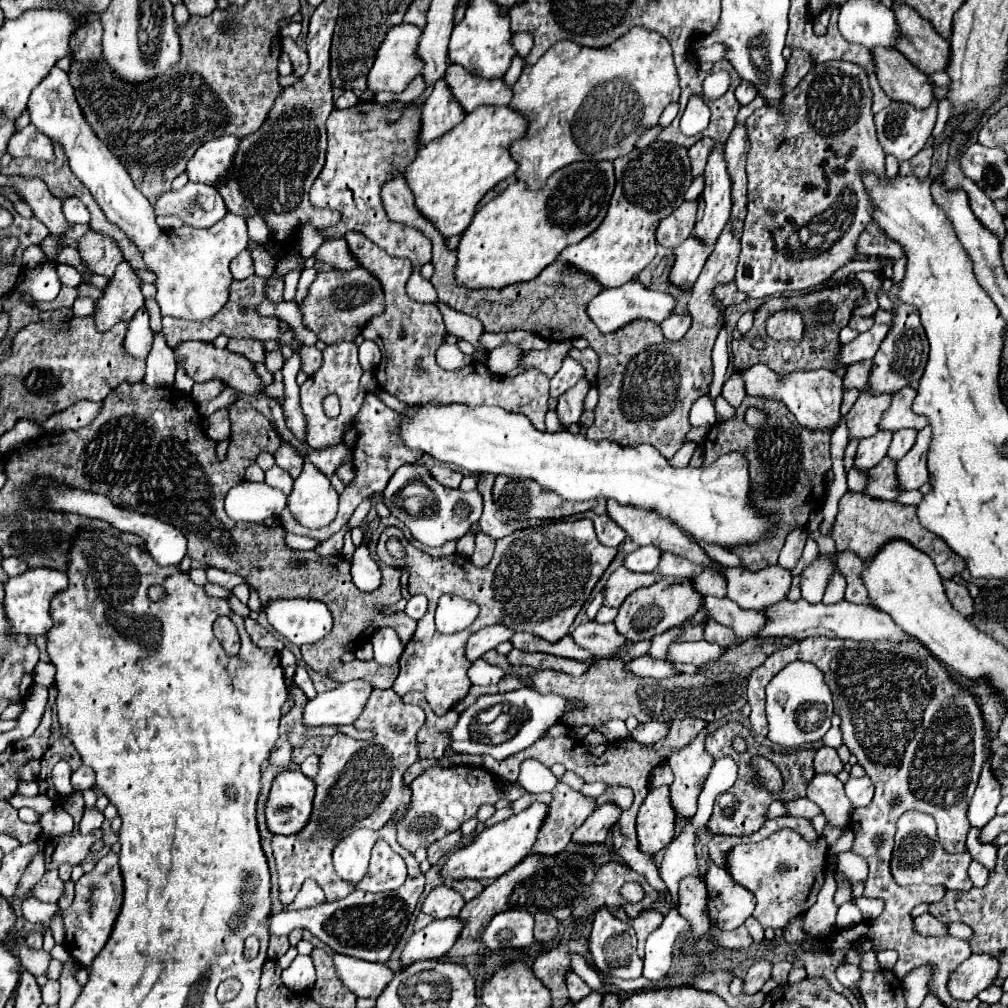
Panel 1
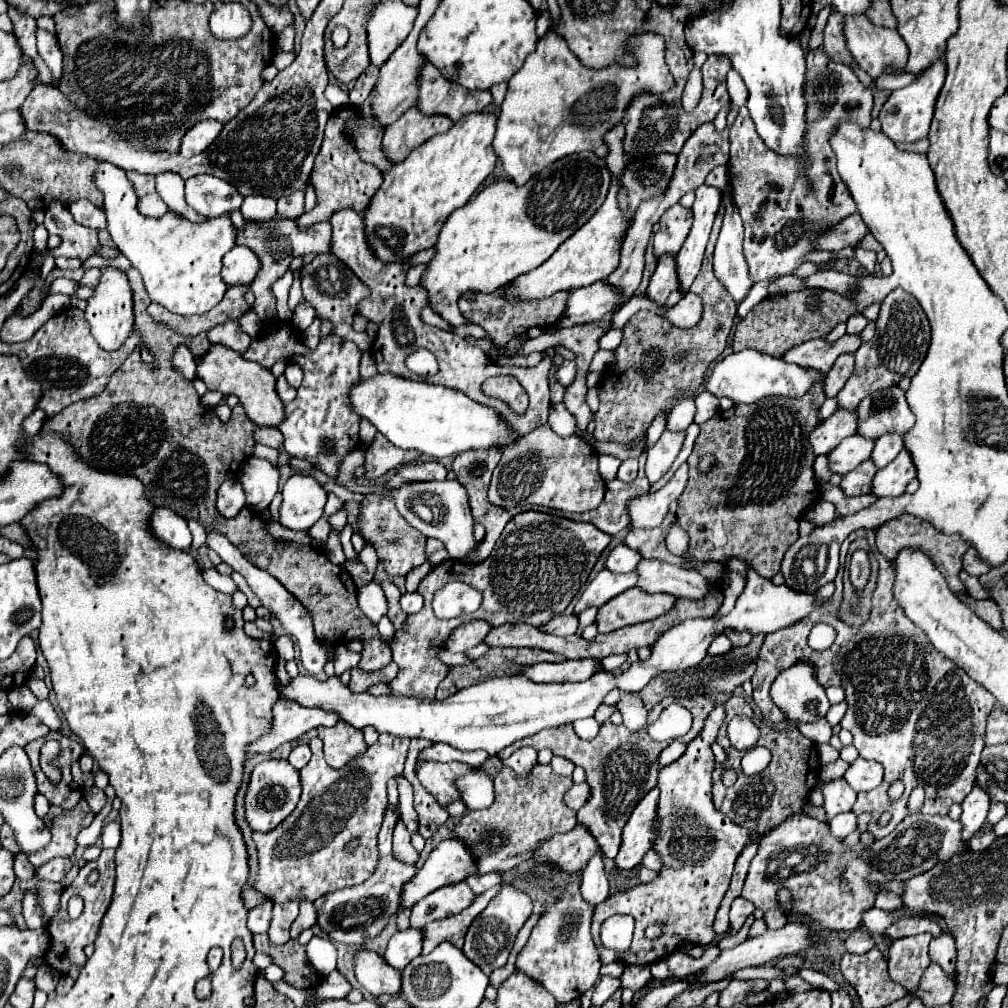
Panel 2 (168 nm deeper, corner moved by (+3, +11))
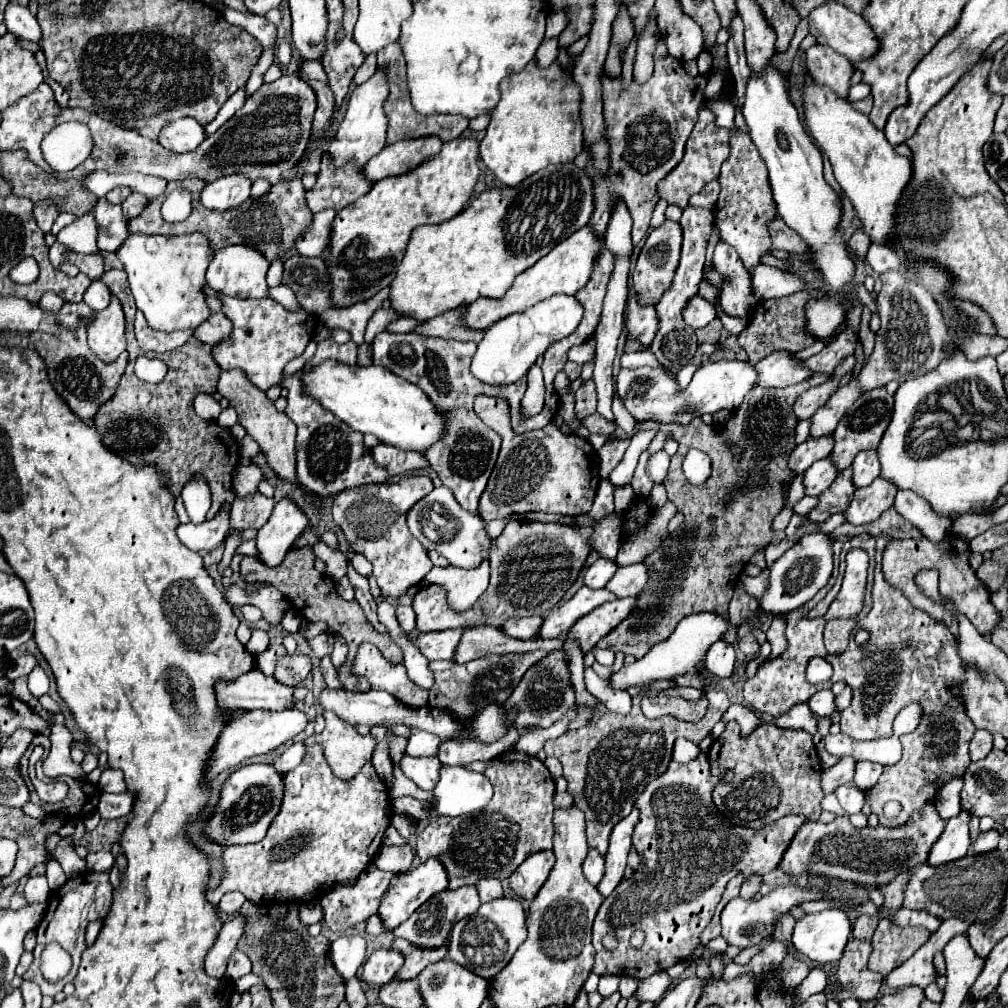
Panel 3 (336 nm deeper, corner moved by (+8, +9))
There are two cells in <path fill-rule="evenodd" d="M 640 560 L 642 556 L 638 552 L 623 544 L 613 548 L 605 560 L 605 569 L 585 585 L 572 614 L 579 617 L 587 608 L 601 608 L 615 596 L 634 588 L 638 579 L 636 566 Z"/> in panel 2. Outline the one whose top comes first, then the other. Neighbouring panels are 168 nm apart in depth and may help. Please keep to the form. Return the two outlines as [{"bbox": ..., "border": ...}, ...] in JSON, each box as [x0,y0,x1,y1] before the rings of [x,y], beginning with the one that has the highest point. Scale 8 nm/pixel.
[{"bbox":[604,544,642,575],"border":[[[621,544],[609,552],[604,568],[613,574],[624,575],[636,571],[640,560],[642,560],[642,556],[638,555],[638,552]]]},{"bbox":[572,569,637,617],"border":[[[606,569],[601,570],[589,584],[585,585],[586,588],[579,596],[572,614],[579,617],[587,608],[601,608],[603,604],[609,603],[609,600],[615,596],[629,591],[629,588],[634,588],[637,579],[637,571],[618,575],[606,571]]]}]

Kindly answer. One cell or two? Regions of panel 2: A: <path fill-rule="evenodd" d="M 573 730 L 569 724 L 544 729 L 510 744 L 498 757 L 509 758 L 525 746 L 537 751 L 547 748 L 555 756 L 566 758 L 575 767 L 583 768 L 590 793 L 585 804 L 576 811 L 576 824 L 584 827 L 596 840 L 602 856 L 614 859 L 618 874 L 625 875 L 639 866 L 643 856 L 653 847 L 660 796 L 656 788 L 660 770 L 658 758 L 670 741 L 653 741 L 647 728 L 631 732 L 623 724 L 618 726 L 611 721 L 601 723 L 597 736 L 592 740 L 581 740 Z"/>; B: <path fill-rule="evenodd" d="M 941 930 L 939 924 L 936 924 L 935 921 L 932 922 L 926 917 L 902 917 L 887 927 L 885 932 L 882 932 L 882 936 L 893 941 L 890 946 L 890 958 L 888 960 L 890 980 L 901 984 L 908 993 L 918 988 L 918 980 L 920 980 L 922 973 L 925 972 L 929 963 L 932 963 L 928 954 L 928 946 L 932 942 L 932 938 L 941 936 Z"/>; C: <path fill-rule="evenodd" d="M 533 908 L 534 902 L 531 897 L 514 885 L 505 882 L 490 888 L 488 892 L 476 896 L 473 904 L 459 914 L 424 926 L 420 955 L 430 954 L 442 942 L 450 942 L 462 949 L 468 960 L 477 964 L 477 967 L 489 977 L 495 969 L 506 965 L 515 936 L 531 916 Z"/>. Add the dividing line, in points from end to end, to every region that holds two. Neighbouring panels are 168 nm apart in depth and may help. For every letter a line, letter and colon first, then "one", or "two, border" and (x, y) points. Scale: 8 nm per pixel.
A: two, border (655, 787), (634, 806), (624, 823), (620, 834), (620, 845), (614, 859)
B: two, border (932, 937), (927, 932), (923, 932), (903, 936), (893, 941)
C: two, border (502, 885), (468, 925), (463, 936), (462, 948)

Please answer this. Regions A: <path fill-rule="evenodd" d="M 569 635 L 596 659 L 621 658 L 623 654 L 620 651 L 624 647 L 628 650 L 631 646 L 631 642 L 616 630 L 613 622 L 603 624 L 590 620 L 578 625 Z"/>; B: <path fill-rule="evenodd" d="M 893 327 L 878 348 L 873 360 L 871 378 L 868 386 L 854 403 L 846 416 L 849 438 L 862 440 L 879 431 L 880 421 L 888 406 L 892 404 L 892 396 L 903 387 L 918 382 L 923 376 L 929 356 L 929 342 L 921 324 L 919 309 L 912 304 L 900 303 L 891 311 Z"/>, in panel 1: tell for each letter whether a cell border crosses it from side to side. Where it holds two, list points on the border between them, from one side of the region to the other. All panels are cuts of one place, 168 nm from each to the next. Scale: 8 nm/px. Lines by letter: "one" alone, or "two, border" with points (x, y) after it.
A: one
B: two, border (865, 390), (868, 389), (877, 393), (890, 392), (892, 394)

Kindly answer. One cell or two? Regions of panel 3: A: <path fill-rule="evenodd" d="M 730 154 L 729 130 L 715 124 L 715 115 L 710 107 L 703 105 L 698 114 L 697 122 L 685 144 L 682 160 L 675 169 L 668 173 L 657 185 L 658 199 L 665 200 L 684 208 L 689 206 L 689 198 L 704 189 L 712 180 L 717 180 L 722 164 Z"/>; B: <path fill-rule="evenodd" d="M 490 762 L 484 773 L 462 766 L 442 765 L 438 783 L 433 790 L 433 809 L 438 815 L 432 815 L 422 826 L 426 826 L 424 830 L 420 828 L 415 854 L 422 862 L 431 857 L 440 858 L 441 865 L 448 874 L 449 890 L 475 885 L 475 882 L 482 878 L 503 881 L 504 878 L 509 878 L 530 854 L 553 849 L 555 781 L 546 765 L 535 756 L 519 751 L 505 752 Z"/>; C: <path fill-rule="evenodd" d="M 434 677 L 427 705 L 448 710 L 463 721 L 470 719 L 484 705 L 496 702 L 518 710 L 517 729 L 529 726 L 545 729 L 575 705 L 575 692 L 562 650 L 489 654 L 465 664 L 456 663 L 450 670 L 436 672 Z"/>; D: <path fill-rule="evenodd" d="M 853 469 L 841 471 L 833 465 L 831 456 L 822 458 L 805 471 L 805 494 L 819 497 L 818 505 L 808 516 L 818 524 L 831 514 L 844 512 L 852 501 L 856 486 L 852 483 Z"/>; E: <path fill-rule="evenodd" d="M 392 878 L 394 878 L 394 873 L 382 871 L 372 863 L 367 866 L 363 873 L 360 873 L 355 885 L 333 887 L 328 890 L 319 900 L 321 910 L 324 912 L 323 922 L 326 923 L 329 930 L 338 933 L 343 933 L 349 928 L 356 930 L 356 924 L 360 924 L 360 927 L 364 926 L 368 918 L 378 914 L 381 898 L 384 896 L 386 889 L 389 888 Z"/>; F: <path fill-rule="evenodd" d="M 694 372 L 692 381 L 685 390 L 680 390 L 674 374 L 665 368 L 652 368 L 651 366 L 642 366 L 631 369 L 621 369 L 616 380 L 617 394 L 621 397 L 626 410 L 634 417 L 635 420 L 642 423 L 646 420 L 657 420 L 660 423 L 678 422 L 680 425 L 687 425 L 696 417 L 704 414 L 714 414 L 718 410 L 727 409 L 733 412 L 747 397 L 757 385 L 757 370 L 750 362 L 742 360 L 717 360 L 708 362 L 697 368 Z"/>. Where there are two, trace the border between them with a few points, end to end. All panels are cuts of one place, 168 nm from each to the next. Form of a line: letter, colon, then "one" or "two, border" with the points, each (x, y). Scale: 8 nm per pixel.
A: one
B: two, border (482, 773), (492, 786), (492, 794), (481, 809), (462, 815), (438, 815)
C: two, border (547, 654), (523, 674), (503, 702), (504, 704)
D: two, border (840, 470), (830, 484), (819, 496)
E: one
F: one

